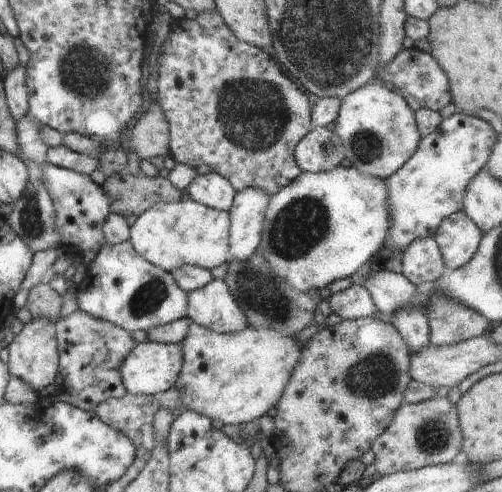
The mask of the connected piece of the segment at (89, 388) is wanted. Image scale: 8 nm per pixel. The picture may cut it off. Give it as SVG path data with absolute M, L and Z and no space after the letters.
M81 310L66 318L59 317L55 328L60 358L59 372L53 382L57 398L94 414L93 411L103 401L121 398L128 393L120 373L123 359L136 346L128 330Z

